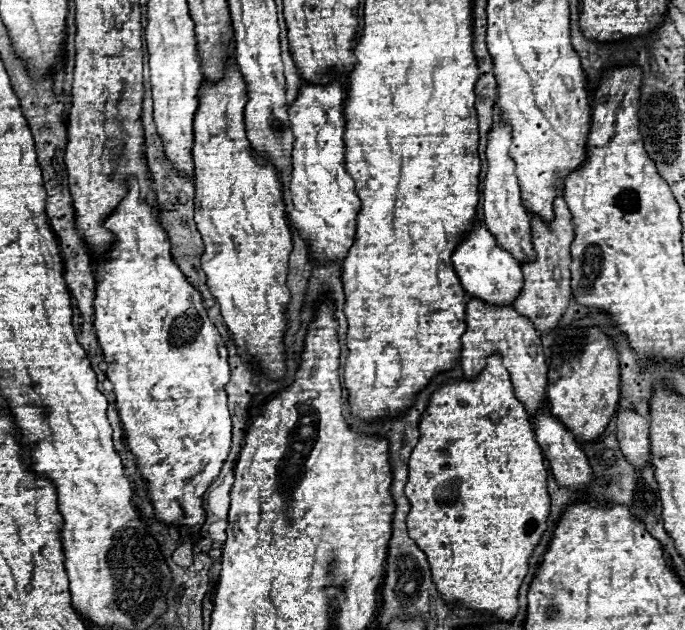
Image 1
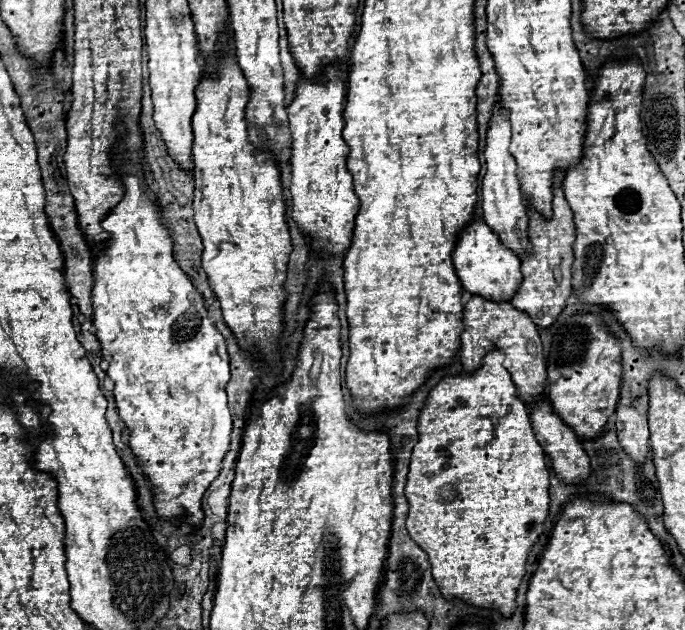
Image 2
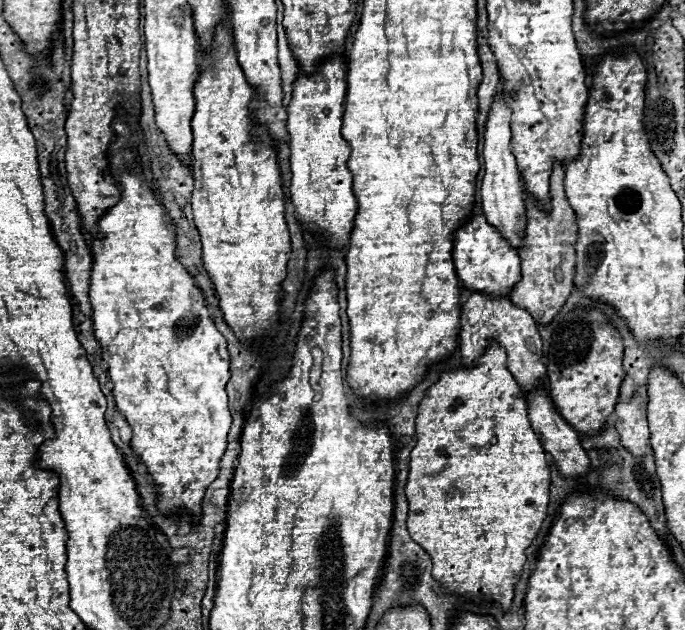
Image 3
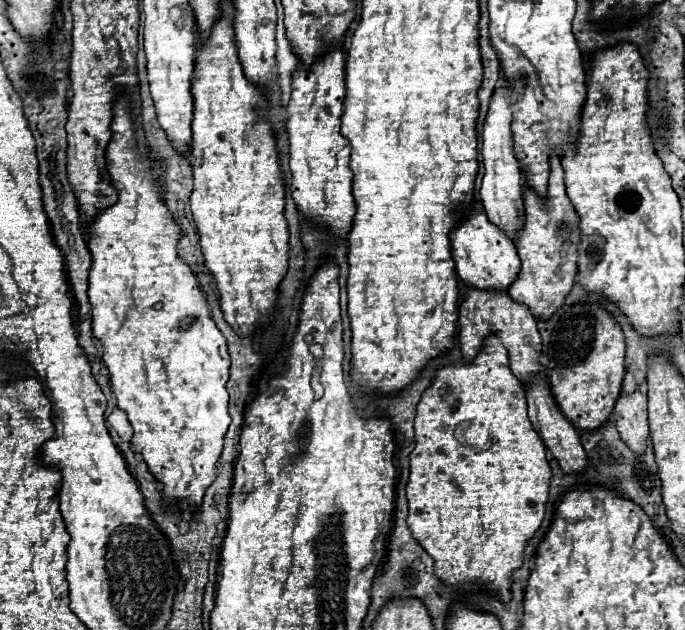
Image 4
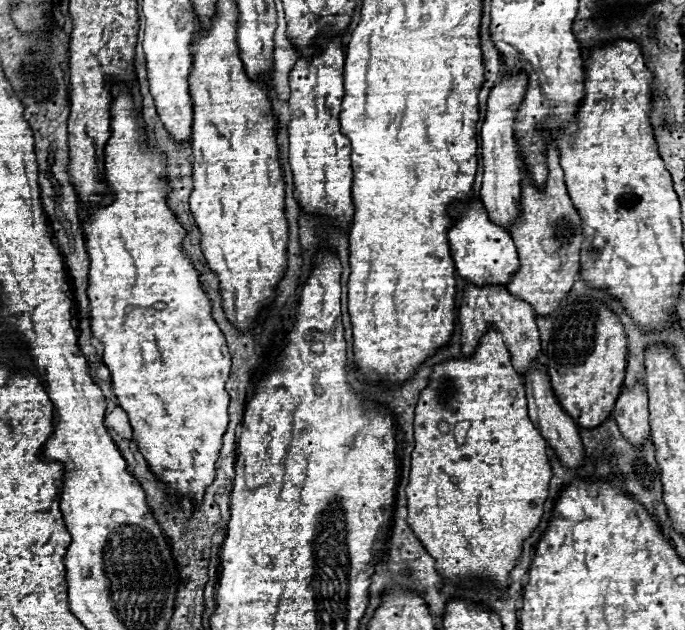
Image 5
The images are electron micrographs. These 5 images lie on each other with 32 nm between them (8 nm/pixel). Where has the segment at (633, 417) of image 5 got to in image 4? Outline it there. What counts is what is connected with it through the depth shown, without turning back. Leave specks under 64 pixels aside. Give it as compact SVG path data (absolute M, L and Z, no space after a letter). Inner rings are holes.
M636 390L630 396L618 398L614 416L616 416L616 428L626 446L630 446L630 450L634 450L636 454L644 454L648 448L648 434L650 434L646 396L640 390Z

